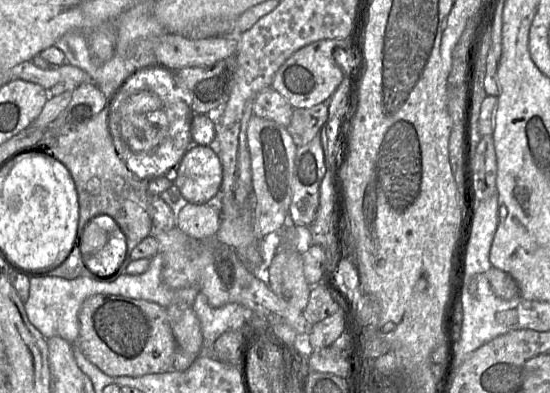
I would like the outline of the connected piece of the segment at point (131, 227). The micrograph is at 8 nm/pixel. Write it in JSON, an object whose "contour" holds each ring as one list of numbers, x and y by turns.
{"contour":[[109,107,98,114,88,124,87,129,76,129,65,135,57,136,49,130,37,143,42,145,46,154,60,161,70,172,78,193,79,221,75,244,68,257,48,276,72,280,78,277,90,277,103,281,114,281,121,274,126,273,128,264,133,260,152,259,159,253,157,239,151,234,153,222,150,216,151,196,160,196,171,188,173,173,163,177,143,180,132,173,118,156,109,131]]}

